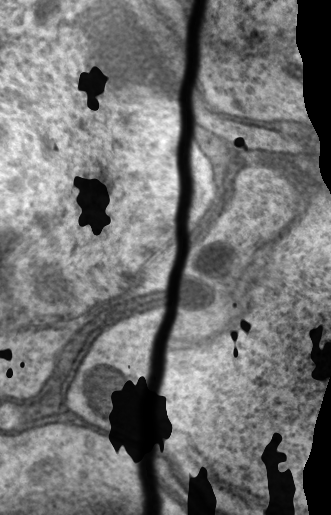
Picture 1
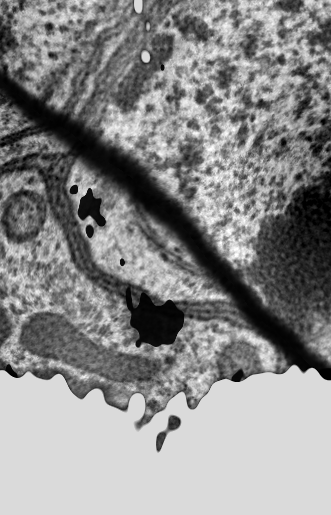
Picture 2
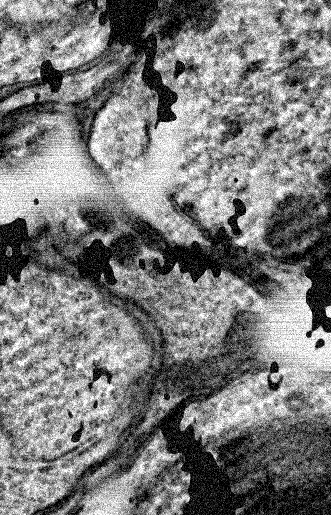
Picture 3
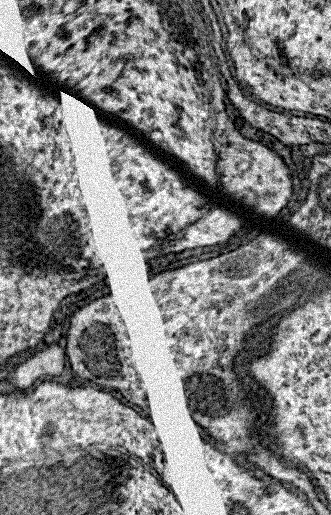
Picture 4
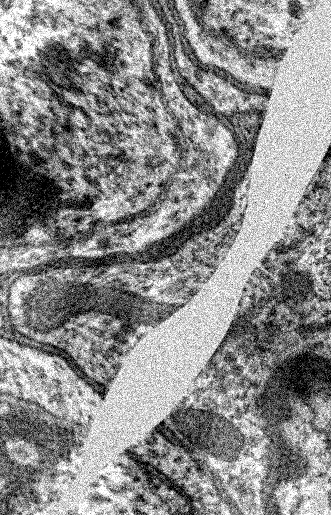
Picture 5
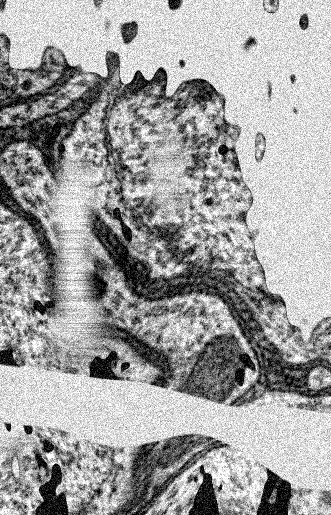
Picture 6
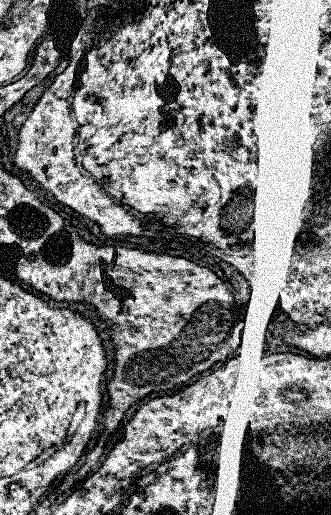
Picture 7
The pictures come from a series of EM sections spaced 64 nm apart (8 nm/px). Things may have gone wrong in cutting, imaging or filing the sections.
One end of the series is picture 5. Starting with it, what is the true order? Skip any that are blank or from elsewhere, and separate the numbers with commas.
5, 2, 4, 3, 7, 1, 6

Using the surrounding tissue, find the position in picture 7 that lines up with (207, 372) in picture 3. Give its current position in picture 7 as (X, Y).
(167, 366)

